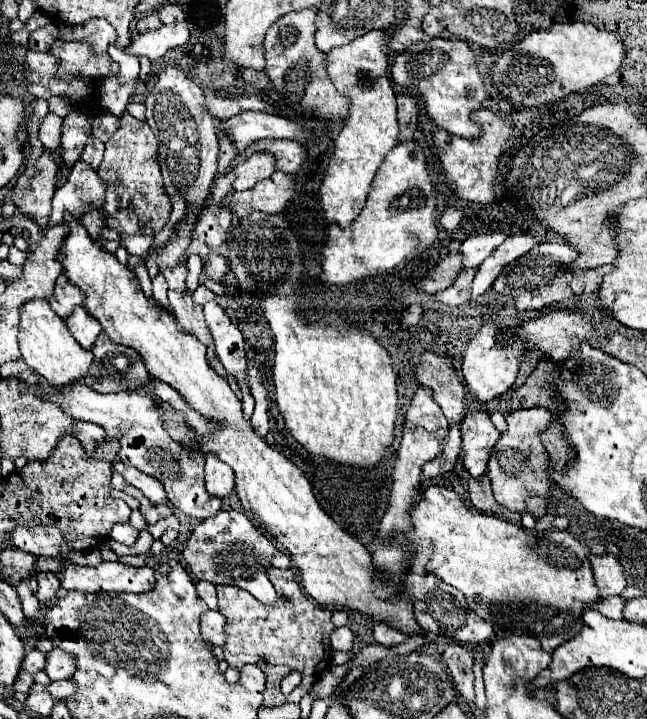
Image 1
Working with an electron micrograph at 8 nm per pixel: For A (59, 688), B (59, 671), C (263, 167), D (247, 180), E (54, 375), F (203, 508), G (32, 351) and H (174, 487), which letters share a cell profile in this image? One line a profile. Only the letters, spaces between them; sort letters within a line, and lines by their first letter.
A
B
C D
E G
F H

